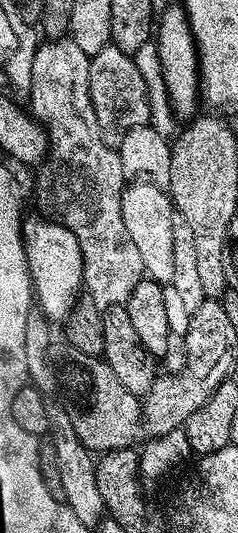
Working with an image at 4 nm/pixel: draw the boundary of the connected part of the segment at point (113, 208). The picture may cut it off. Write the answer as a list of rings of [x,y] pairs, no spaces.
[[[66,36],[59,39],[47,40],[39,44],[36,48],[36,55],[33,58],[32,84],[29,91],[31,97],[30,113],[38,120],[44,130],[47,132],[47,157],[43,159],[38,167],[39,175],[35,178],[35,202],[39,205],[38,213],[42,217],[61,224],[73,232],[73,236],[77,236],[77,244],[81,244],[81,256],[83,257],[83,284],[85,287],[86,297],[91,298],[101,308],[109,306],[122,306],[129,300],[129,296],[133,292],[133,288],[137,288],[137,284],[145,276],[143,269],[143,261],[141,260],[141,252],[137,252],[137,247],[133,245],[133,239],[129,236],[129,231],[125,228],[125,220],[121,217],[121,200],[123,199],[123,187],[125,185],[125,175],[123,173],[123,165],[121,164],[121,156],[118,149],[106,146],[101,136],[101,128],[97,124],[97,112],[93,112],[93,100],[89,96],[89,68],[91,60],[88,54],[81,52],[81,48],[77,48],[77,44],[73,44],[71,37]]]

